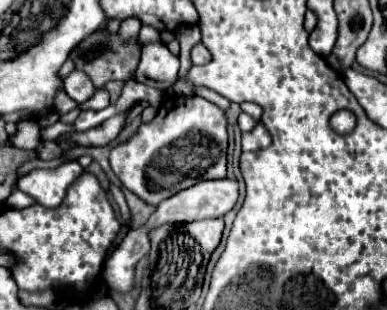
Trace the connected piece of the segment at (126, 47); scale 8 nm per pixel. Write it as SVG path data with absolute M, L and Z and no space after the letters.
M102 26L70 52L70 60L76 64L76 70L82 70L92 78L96 88L102 88L110 80L130 80L134 76L134 70L140 62L140 40L122 40L118 32L110 32L108 26Z

